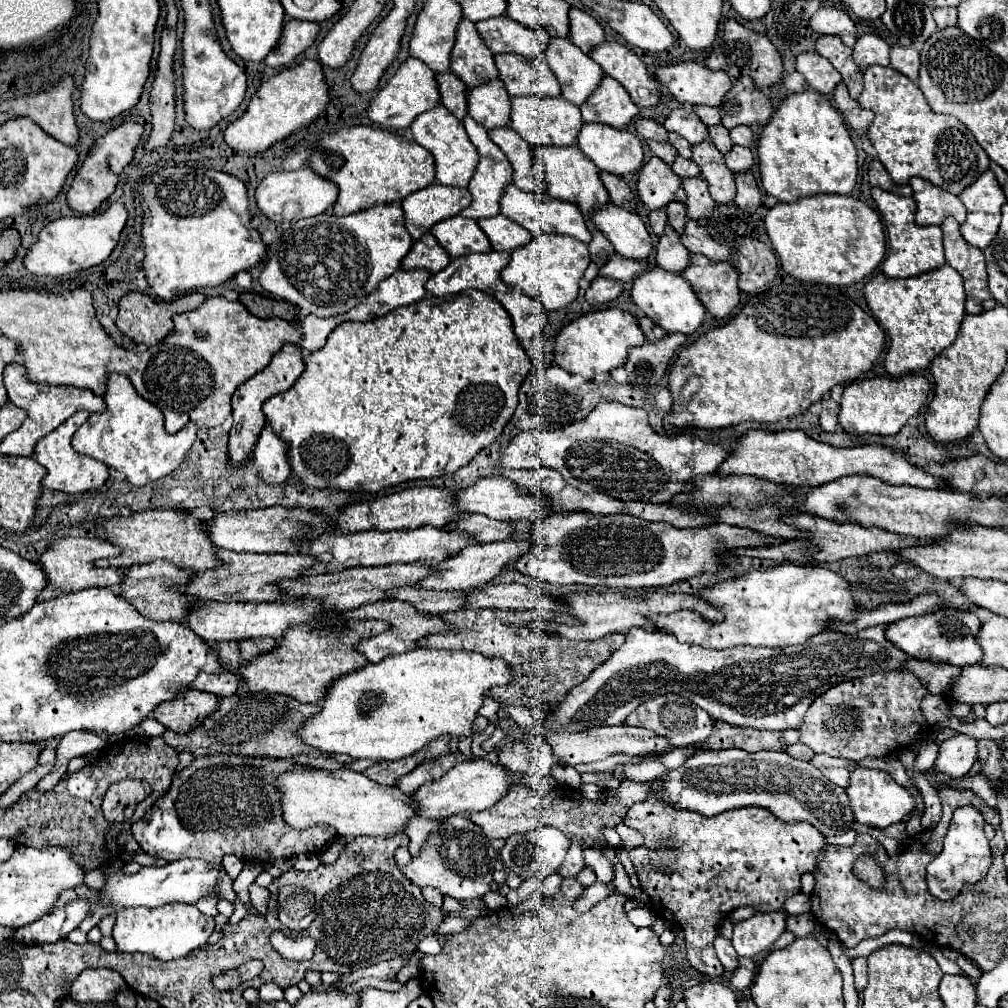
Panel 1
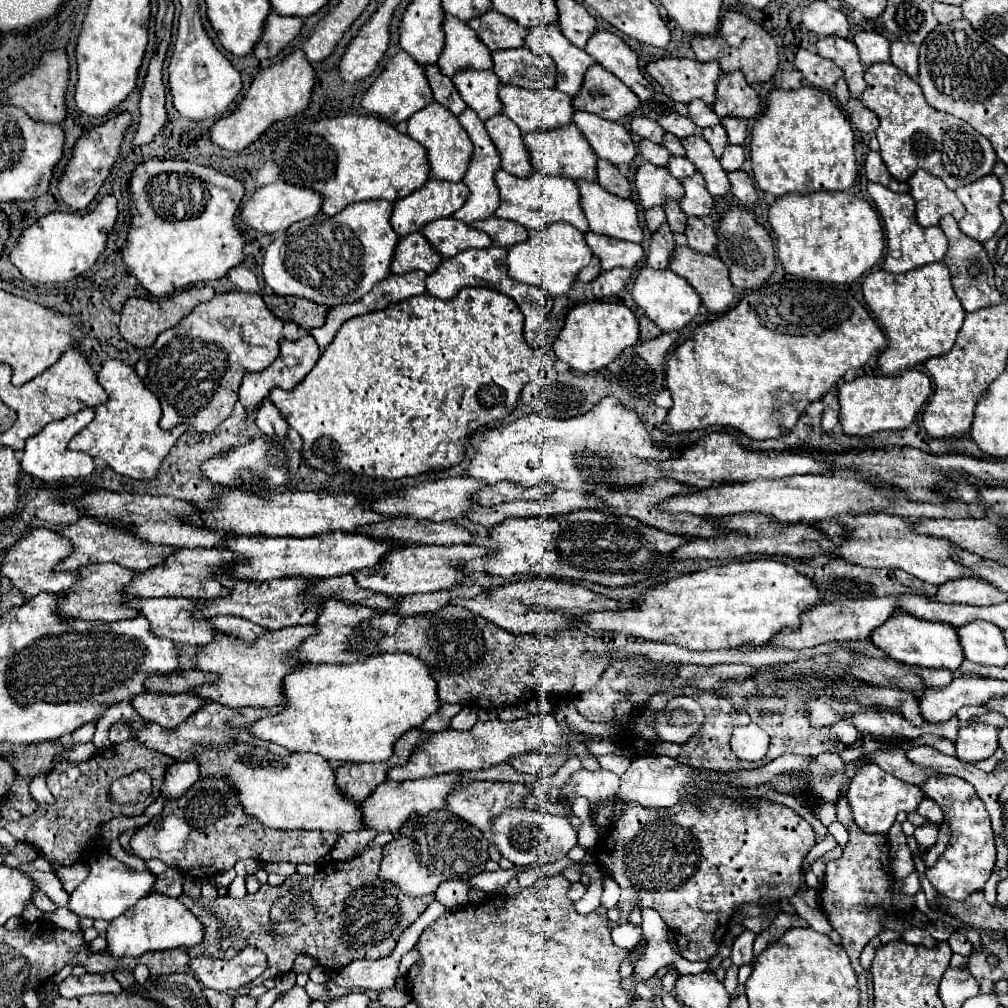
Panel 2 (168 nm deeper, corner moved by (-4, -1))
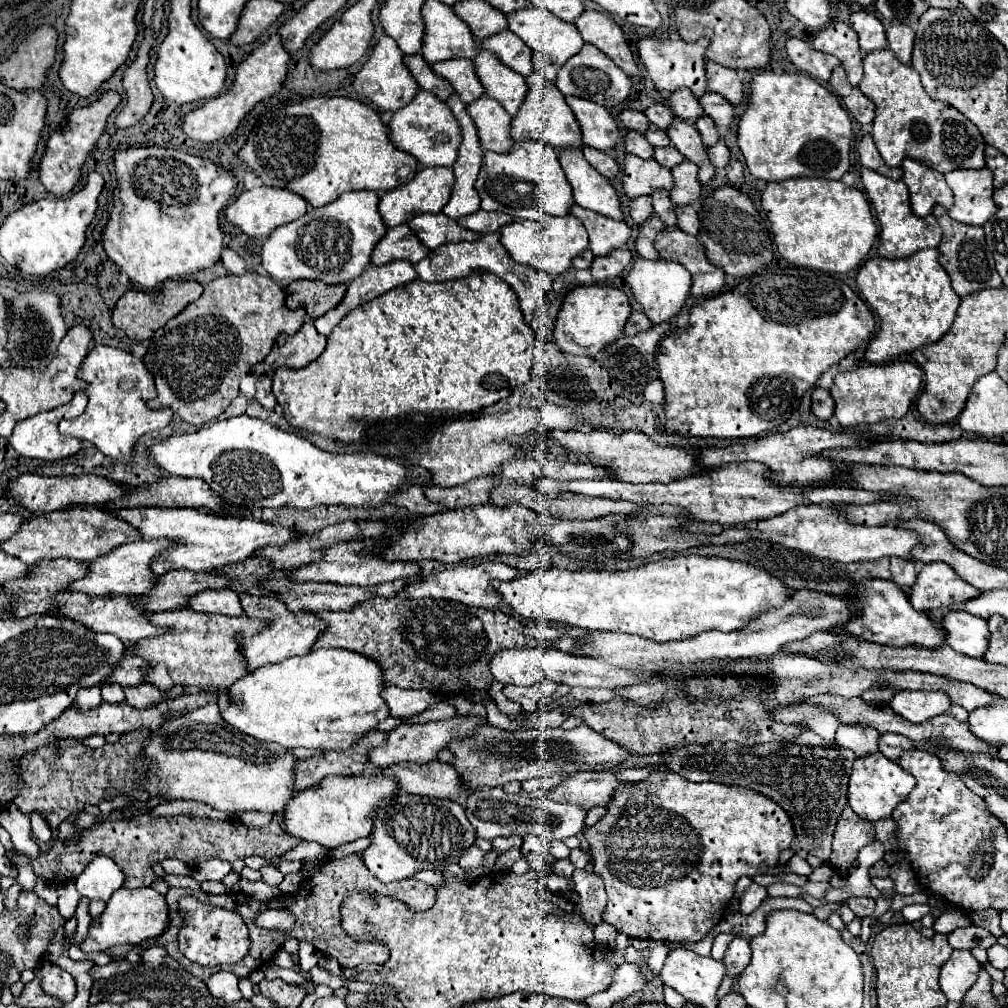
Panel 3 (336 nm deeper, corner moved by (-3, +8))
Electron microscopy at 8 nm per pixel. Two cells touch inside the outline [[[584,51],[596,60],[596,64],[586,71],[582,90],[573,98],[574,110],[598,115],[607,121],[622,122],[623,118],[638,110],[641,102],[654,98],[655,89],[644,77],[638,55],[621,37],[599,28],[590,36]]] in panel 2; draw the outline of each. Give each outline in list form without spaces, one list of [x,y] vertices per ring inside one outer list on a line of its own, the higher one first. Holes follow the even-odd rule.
[[[599,28],[590,36],[584,51],[593,57],[596,63],[605,67],[610,74],[618,77],[641,102],[654,98],[655,89],[644,77],[645,73],[640,69],[638,55],[621,37]]]
[[[596,63],[586,71],[582,90],[578,97],[573,98],[573,105],[574,110],[598,115],[607,121],[622,122],[623,118],[638,110],[641,101],[618,77],[610,74],[605,67]]]

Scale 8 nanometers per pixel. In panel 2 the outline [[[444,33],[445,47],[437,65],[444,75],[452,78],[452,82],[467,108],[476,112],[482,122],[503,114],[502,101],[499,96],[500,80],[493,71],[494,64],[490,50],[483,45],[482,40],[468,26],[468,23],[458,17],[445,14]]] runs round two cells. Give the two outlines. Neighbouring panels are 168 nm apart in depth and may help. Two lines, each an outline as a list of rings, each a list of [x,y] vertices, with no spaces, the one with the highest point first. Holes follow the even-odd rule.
[[[445,14],[445,47],[437,65],[447,77],[466,70],[493,70],[490,50],[483,45],[468,23],[458,17]]]
[[[493,70],[461,71],[456,73],[452,82],[467,108],[476,112],[482,122],[503,114],[500,80]]]

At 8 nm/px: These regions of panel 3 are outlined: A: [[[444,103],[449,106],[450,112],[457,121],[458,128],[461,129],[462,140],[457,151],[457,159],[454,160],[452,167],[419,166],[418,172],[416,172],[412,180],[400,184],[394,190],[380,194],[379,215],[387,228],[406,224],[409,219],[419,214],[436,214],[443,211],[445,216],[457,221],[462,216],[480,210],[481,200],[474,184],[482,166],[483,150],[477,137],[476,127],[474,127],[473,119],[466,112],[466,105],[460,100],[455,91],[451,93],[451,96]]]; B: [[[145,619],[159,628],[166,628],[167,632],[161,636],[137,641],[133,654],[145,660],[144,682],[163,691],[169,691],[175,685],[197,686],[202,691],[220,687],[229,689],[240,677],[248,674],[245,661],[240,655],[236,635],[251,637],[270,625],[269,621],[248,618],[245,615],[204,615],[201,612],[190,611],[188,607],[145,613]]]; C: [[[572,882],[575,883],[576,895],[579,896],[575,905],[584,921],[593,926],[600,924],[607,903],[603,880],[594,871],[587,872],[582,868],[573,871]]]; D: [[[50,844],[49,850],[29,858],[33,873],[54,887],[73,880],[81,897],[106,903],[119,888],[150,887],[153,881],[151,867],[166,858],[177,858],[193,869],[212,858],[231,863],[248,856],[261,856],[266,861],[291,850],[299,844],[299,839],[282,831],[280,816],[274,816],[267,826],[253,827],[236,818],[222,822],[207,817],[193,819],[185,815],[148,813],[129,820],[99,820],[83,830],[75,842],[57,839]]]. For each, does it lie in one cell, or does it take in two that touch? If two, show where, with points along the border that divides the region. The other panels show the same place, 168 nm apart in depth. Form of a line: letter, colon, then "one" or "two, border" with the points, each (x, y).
A: two, border (452, 167), (452, 189), (449, 199), (442, 207), (443, 210)
B: one
C: one
D: two, border (74, 881), (76, 876), (96, 856), (106, 855), (121, 870), (124, 876), (122, 887)

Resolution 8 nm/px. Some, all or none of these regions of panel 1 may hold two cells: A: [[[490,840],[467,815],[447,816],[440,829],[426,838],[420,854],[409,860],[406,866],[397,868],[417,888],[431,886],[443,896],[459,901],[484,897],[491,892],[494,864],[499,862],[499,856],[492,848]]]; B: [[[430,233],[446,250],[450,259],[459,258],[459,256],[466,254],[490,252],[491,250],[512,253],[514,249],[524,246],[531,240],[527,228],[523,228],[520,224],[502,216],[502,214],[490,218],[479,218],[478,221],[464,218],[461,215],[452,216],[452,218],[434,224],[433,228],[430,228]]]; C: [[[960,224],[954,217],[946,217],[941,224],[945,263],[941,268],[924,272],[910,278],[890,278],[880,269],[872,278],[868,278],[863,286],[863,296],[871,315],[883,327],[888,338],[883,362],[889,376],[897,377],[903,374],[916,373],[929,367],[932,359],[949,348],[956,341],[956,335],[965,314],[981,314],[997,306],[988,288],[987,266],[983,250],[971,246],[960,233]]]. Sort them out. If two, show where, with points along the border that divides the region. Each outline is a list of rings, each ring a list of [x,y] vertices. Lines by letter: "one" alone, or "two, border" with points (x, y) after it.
A: one
B: two, border (477, 221), (476, 223), (485, 233), (492, 249)
C: two, border (945, 263), (962, 279), (965, 296), (964, 310), (967, 313)

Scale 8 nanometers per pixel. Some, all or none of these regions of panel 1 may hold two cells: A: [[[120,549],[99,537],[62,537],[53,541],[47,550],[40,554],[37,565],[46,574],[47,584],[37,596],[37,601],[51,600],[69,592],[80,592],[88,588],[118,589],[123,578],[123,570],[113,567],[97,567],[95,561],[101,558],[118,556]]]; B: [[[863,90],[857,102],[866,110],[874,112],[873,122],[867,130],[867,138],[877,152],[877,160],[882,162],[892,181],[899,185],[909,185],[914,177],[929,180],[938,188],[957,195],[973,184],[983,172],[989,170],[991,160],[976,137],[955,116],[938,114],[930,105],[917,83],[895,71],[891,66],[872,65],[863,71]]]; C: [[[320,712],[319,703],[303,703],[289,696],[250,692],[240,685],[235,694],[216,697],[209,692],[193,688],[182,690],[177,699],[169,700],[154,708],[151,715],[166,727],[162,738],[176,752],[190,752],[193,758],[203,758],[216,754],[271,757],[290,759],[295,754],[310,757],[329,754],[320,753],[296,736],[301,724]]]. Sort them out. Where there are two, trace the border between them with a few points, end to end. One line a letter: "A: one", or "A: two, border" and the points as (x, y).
A: one
B: one
C: two, border (219, 697), (215, 710), (189, 731), (177, 733), (171, 729), (166, 730)

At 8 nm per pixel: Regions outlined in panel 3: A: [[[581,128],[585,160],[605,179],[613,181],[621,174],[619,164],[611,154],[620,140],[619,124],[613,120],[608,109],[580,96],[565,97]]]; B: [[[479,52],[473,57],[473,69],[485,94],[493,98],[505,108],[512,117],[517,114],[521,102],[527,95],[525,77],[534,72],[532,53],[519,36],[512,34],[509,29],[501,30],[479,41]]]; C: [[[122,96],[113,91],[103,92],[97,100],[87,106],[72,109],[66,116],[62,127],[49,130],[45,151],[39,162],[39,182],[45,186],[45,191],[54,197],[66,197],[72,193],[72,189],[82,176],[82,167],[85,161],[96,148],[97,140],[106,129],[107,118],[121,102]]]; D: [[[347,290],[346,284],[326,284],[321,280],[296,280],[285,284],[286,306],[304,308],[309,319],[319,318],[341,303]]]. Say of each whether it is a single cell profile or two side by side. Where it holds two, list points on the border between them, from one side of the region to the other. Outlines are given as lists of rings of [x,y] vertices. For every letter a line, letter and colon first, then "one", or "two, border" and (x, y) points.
A: two, border (584, 146), (588, 145), (610, 153)
B: two, border (479, 45), (488, 49), (507, 66), (524, 77)
C: one
D: one

